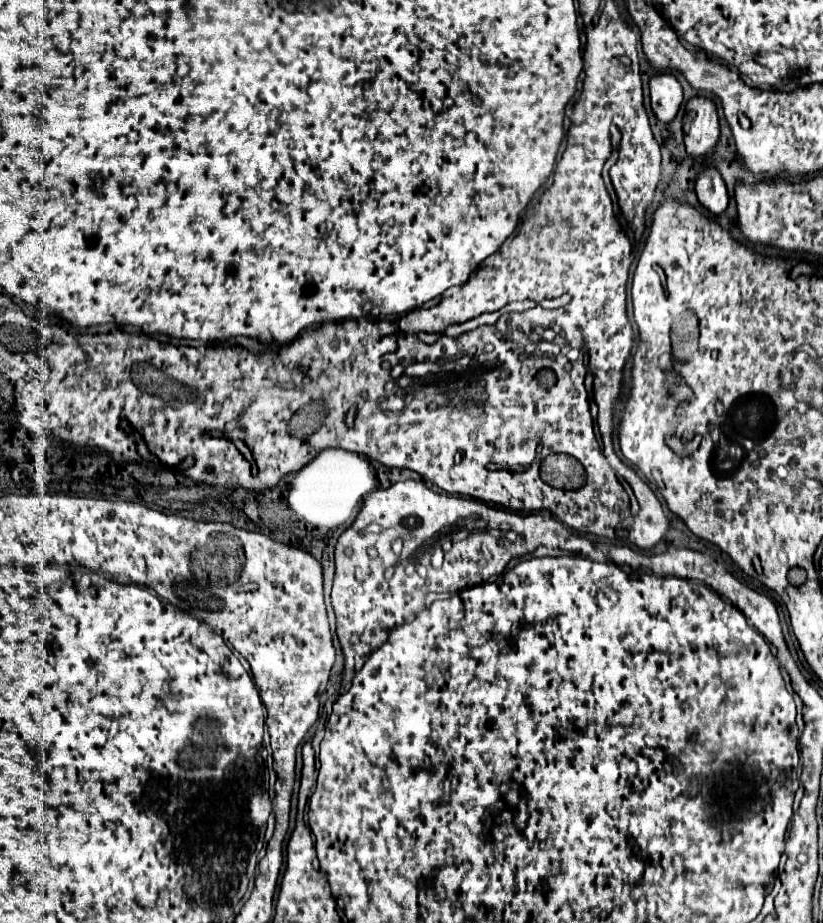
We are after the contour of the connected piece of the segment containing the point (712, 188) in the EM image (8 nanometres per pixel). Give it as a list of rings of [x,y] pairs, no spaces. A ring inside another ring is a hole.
[[[711,164],[703,166],[703,172],[697,178],[695,192],[697,192],[697,198],[699,198],[701,206],[705,206],[711,214],[719,216],[727,210],[729,196],[727,196],[725,182],[723,182],[721,174]]]

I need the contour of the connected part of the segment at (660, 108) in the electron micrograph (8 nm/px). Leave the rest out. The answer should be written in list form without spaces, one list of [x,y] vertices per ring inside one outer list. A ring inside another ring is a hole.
[[[671,74],[653,76],[649,82],[651,88],[651,110],[655,118],[663,124],[671,124],[679,112],[683,90]]]

